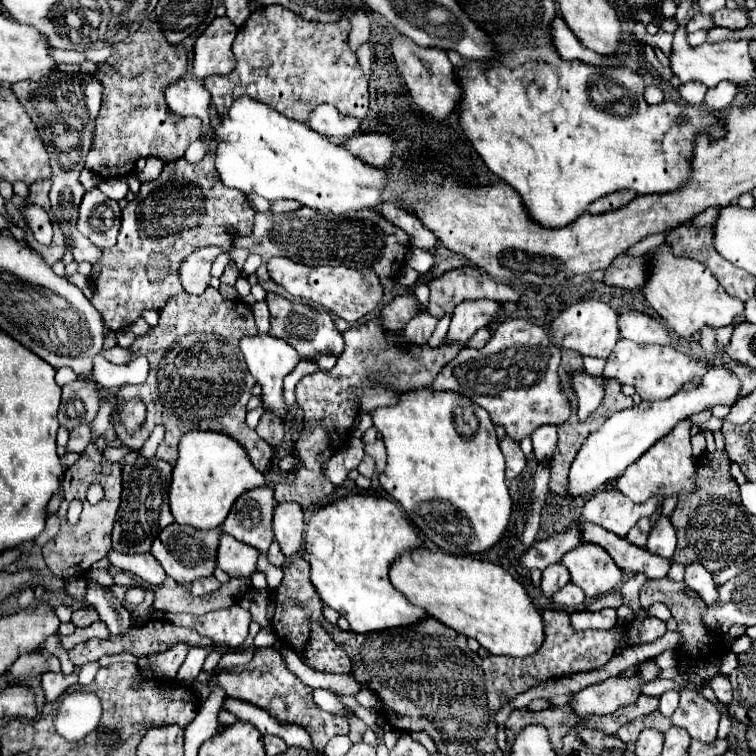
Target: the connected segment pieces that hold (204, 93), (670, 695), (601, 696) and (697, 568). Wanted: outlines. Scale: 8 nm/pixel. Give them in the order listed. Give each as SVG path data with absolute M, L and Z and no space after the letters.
M182 78L166 88L166 102L178 116L198 116L202 120L202 133L211 130L210 92L198 78Z
M670 690L670 692L664 692L660 696L660 712L664 716L672 716L672 712L678 708L678 692L676 690Z
M654 658L646 660L642 664L642 676L640 678L606 678L602 682L590 684L584 690L580 690L572 702L572 708L578 716L590 716L590 714L610 714L614 708L626 706L640 696L640 686L648 680L654 680L658 674L658 666L654 664Z
M694 562L694 564L686 566L684 580L692 590L696 590L702 596L702 600L706 604L714 604L718 600L718 588L712 582L712 574L702 564Z

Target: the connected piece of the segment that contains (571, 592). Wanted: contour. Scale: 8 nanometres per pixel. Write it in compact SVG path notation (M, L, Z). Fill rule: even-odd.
M568 582L564 588L560 588L554 596L554 602L558 602L558 604L562 604L566 610L578 610L582 604L584 604L584 592L582 592L582 588L578 588L576 584L572 584L572 582Z

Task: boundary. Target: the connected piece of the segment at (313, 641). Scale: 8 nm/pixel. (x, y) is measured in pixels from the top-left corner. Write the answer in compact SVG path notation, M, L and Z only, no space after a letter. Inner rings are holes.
M310 622L310 636L303 662L320 672L348 672L352 670L350 658L324 630L315 622Z

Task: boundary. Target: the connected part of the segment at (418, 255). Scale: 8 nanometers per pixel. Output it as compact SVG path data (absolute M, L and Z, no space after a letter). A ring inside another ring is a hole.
M412 248L410 254L408 254L408 266L412 266L418 274L424 274L434 266L434 256L430 252L426 252L426 250Z

